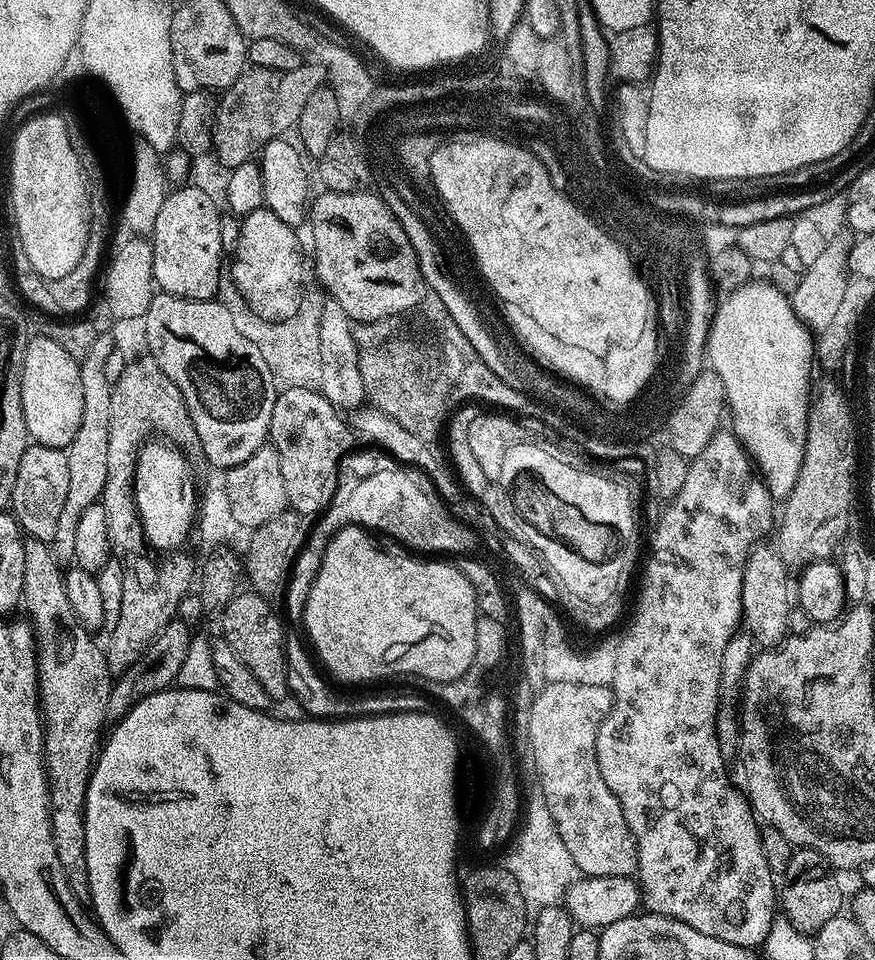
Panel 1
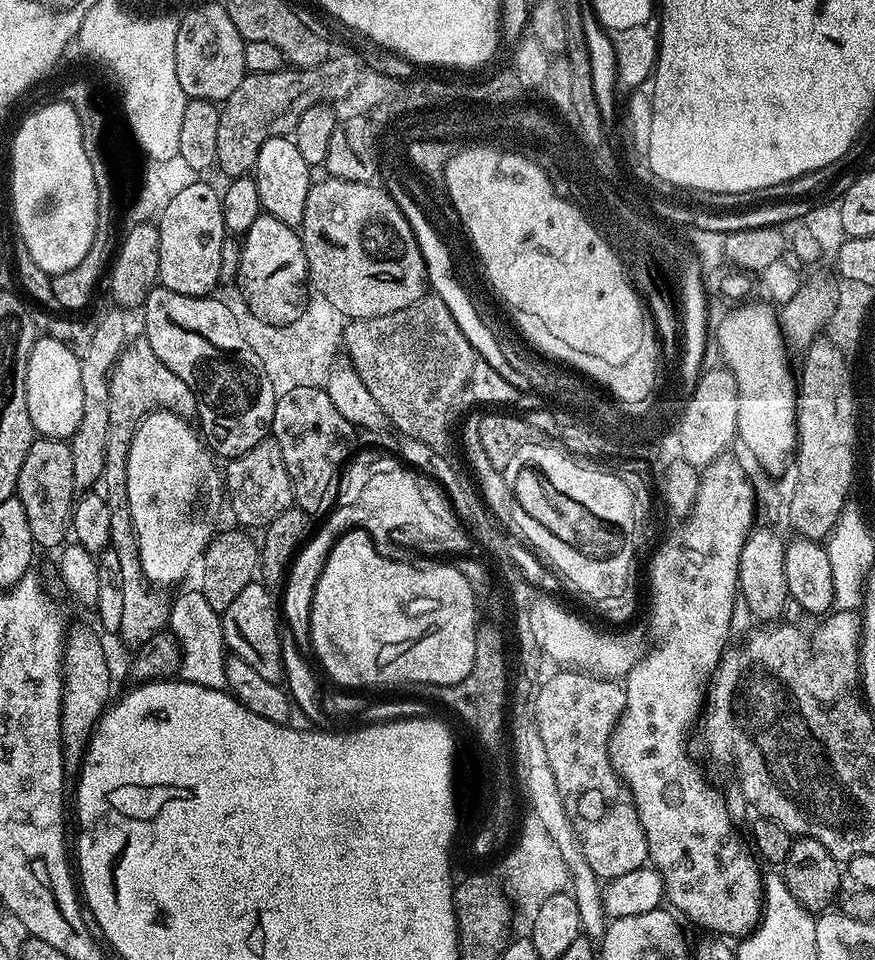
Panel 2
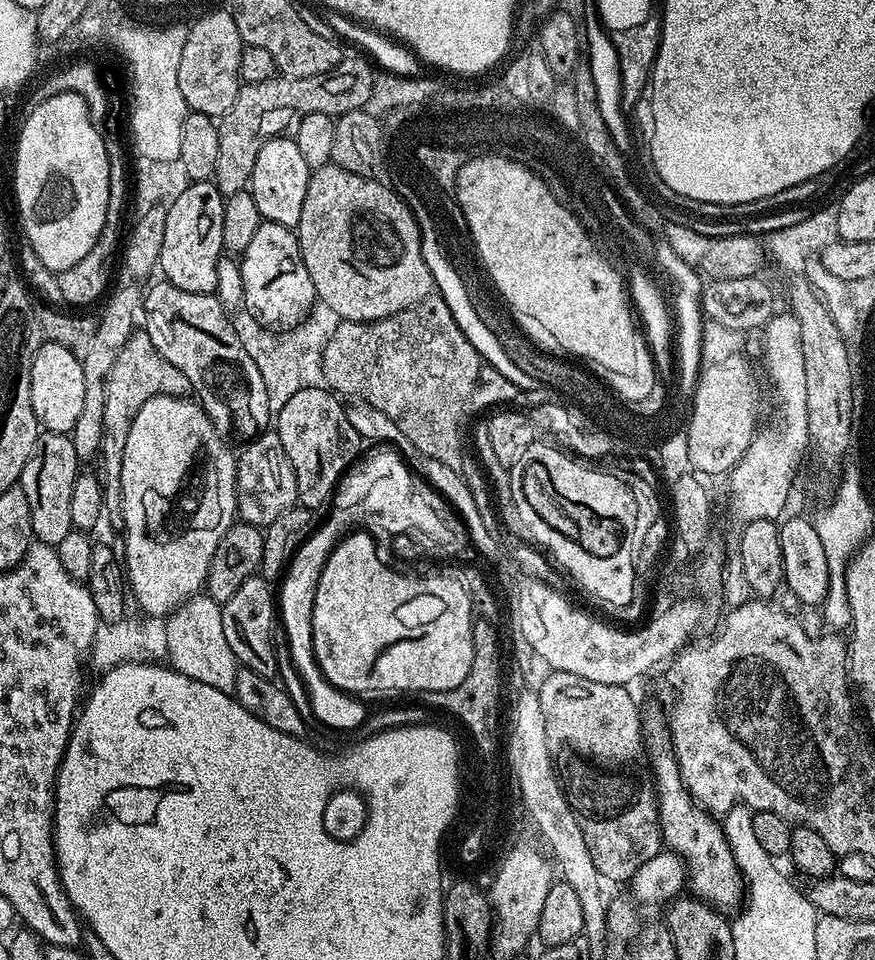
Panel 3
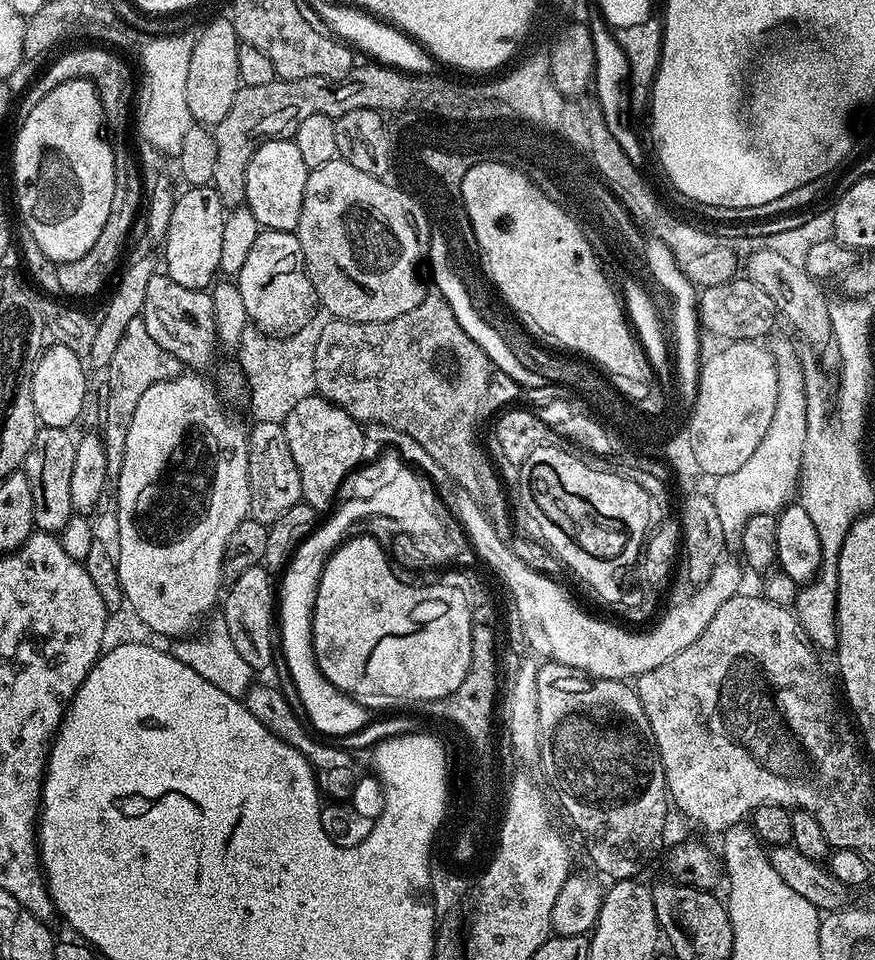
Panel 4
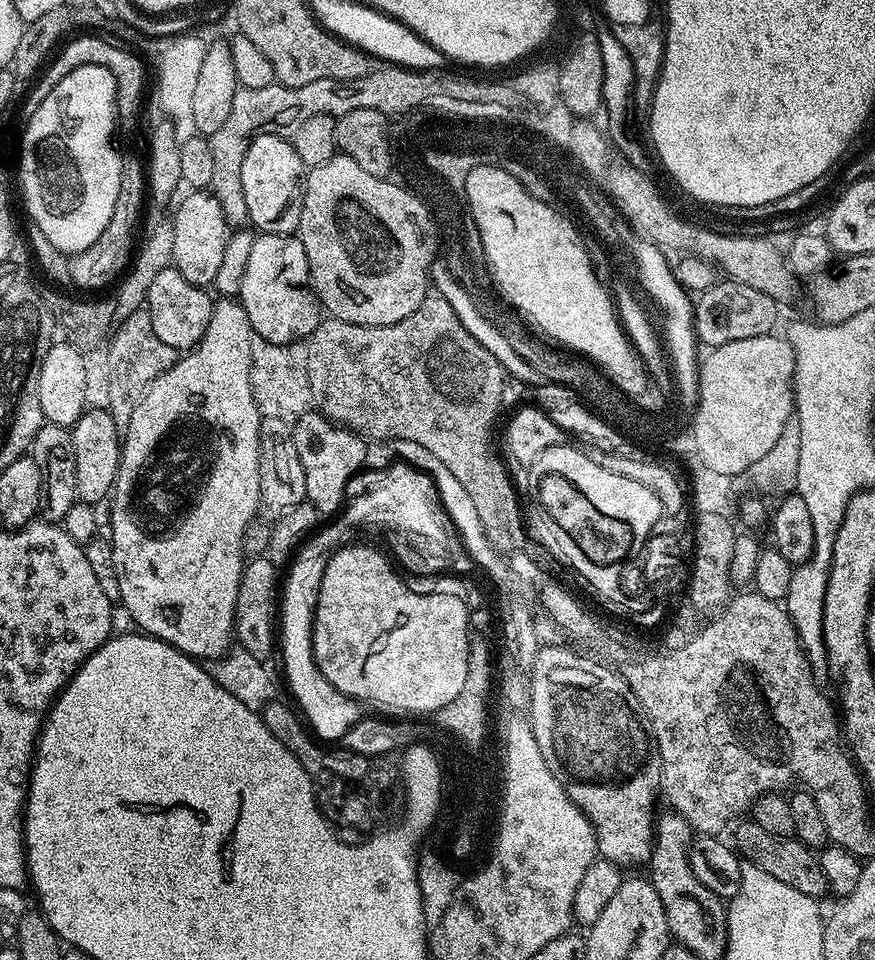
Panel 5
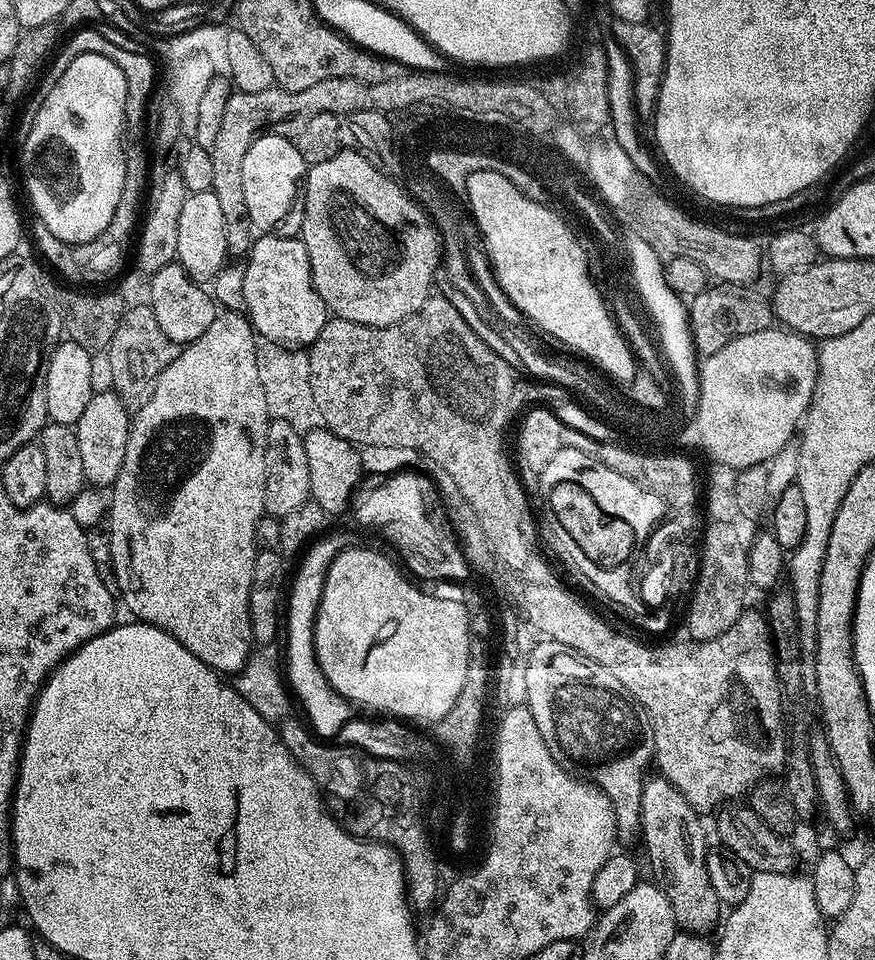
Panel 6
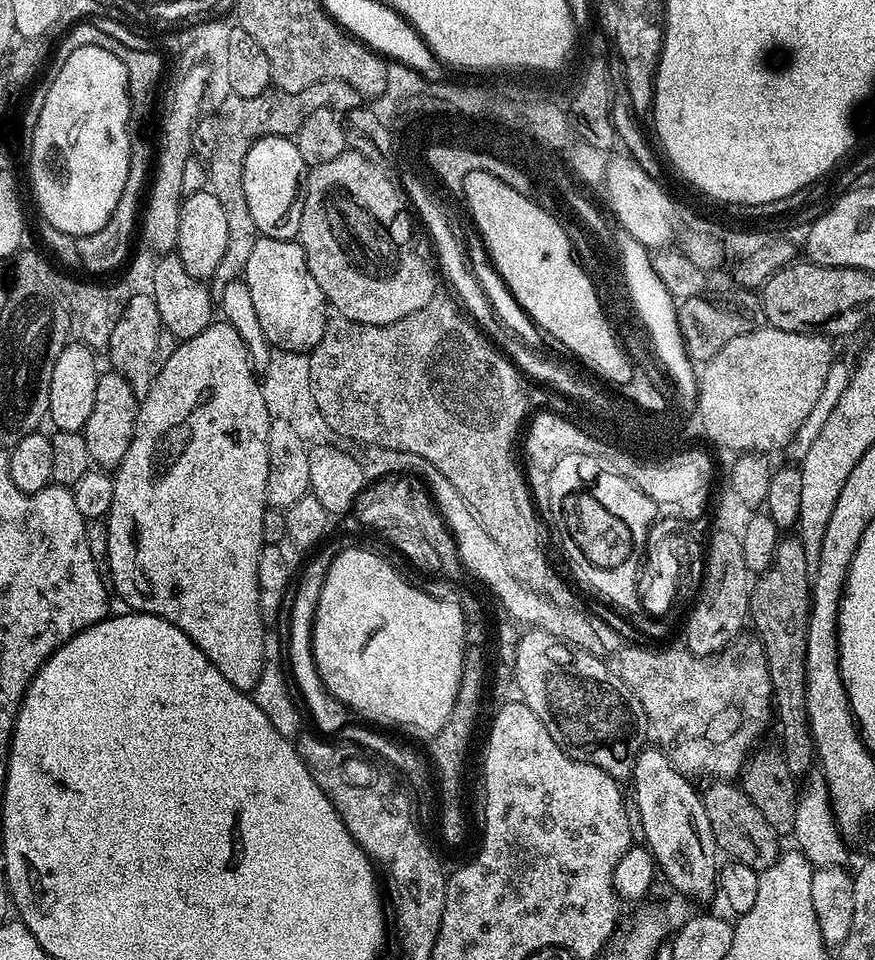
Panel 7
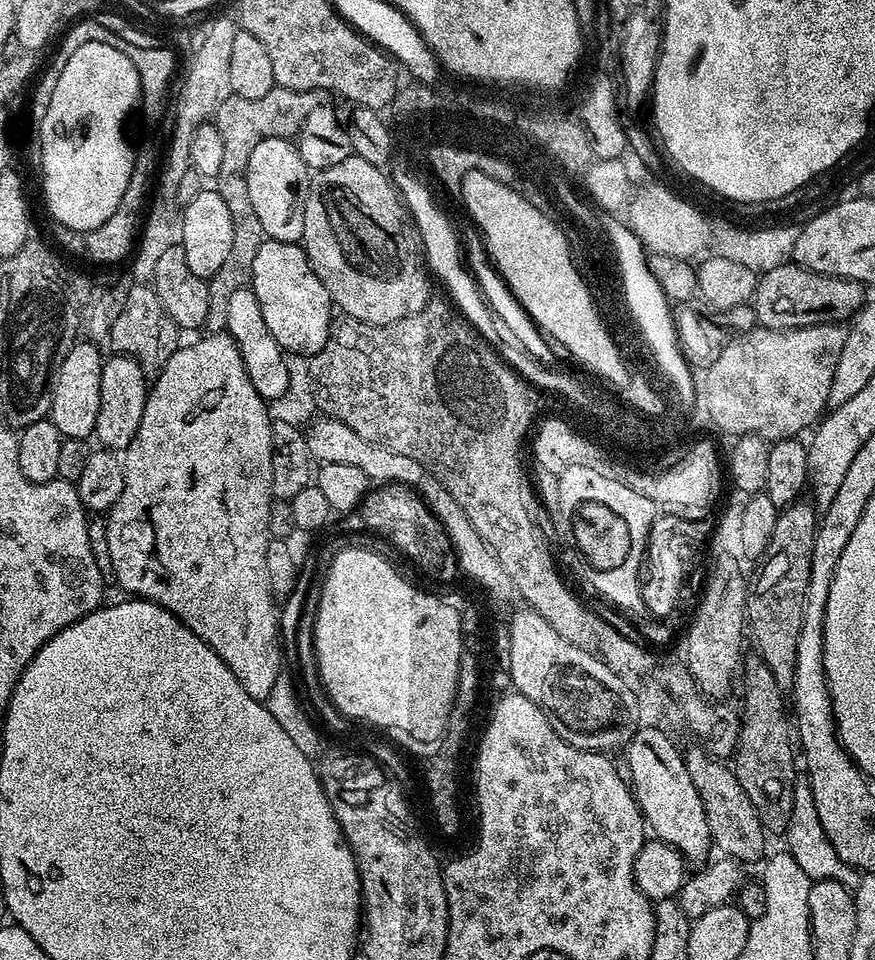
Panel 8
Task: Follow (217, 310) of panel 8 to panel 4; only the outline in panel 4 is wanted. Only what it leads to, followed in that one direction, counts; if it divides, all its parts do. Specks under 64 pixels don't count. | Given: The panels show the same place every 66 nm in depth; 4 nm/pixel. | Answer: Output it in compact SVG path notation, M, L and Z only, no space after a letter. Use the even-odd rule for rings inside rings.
M278 78L274 82L266 82L266 86L242 86L236 91L234 106L230 106L230 111L226 113L226 118L222 118L222 122L214 125L217 158L210 184L224 203L225 209L231 210L244 204L248 164L238 164L238 148L244 152L246 136L257 136L262 142L269 138L283 137L287 133L284 132L287 128L289 131L302 118L310 118L312 110L318 110L316 108L318 88L320 82L316 82L316 78L302 78L302 82Z

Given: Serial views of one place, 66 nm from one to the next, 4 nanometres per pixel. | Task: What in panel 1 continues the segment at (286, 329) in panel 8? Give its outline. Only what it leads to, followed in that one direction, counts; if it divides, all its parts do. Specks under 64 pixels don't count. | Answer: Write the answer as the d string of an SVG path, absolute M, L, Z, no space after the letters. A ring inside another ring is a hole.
M259 208L258 210L254 210L248 216L243 217L239 221L240 224L240 233L236 236L236 257L231 257L230 263L232 266L232 280L237 284L238 290L241 291L242 298L245 303L248 304L250 310L254 315L257 315L258 318L266 319L269 321L281 321L284 318L292 318L294 314L298 314L298 307L296 304L296 300L301 300L302 296L305 294L305 288L303 284L304 280L304 264L306 268L306 260L300 257L300 240L296 235L298 235L297 229L291 228L290 226L286 226L286 222L282 222L278 219L278 217L270 211L269 208Z

